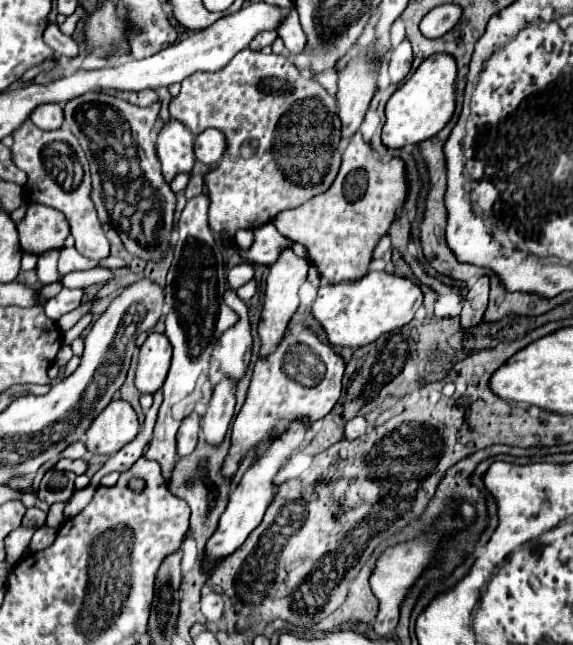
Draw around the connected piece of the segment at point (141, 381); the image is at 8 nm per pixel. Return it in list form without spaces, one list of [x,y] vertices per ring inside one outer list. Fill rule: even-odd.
[[[148,334],[140,348],[134,384],[142,394],[154,394],[164,386],[170,368],[172,346],[164,334]]]

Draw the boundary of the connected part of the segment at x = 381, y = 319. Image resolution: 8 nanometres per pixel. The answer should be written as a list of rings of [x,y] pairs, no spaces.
[[[368,272],[358,282],[320,286],[312,306],[312,314],[324,326],[330,344],[358,348],[370,344],[384,332],[406,326],[414,318],[422,302],[424,294],[412,280],[388,272]]]

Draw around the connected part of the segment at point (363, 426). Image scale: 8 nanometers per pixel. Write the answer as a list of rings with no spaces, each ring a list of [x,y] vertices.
[[[356,416],[356,418],[352,418],[352,420],[346,424],[346,430],[344,430],[346,440],[354,440],[354,438],[366,434],[366,432],[368,432],[368,422],[366,422],[364,416]]]

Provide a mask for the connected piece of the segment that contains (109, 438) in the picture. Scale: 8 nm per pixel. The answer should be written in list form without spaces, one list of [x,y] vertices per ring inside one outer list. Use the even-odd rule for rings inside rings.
[[[112,400],[86,432],[86,448],[90,454],[116,454],[140,432],[134,408],[126,400]]]

